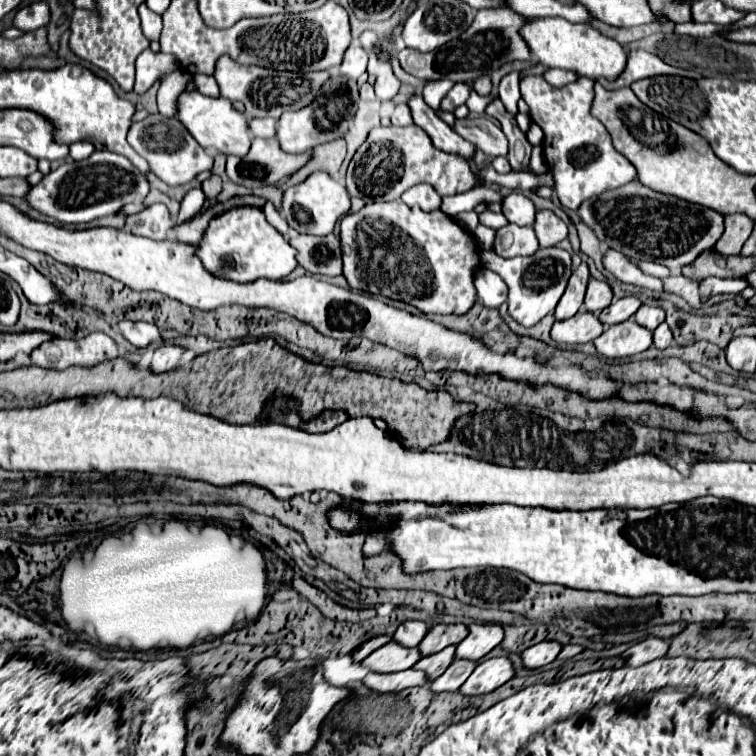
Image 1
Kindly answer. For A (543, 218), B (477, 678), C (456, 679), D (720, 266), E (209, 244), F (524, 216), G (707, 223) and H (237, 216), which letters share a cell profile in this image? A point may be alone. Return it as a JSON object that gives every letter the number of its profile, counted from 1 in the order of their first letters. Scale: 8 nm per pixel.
{"A":1,"B":2,"C":3,"D":4,"E":5,"F":6,"G":7,"H":5}

